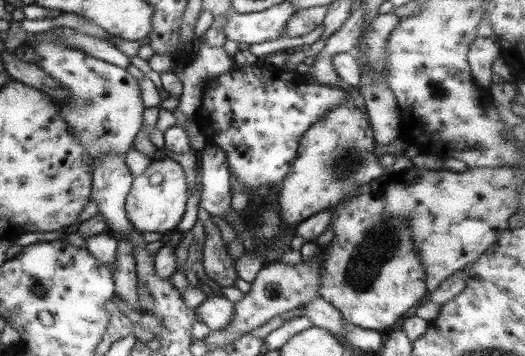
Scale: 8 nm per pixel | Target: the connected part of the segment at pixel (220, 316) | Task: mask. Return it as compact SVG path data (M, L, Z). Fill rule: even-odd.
M208 296L194 309L199 321L210 331L223 329L231 323L234 316L234 304L223 296Z

